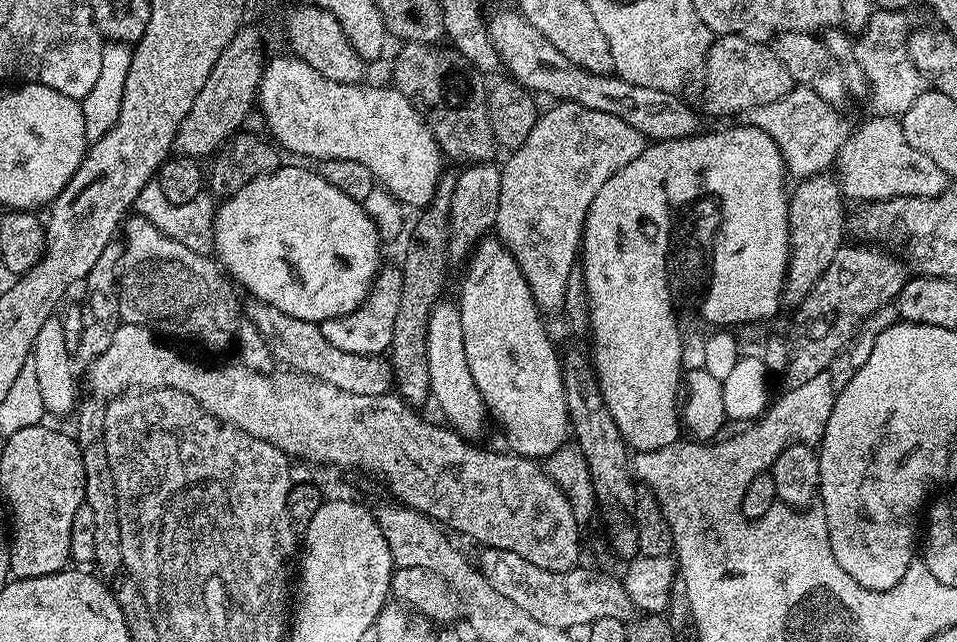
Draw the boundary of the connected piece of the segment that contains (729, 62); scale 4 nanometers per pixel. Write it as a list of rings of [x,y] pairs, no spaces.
[[[738,34],[716,36],[702,61],[704,68],[704,108],[712,116],[732,116],[735,112],[747,114],[752,108],[778,102],[792,91],[794,81],[790,70],[767,43],[755,44]]]

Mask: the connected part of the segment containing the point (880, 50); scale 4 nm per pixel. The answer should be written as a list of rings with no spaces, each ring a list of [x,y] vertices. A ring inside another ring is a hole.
[[[876,10],[866,22],[863,32],[855,37],[857,60],[865,70],[865,76],[871,88],[870,101],[877,113],[886,116],[903,117],[914,98],[926,91],[926,77],[908,53],[910,27],[903,11]]]

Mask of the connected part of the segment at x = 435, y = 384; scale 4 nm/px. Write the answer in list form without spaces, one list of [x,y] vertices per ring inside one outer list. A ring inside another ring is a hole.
[[[441,299],[432,307],[430,322],[426,326],[426,362],[430,362],[430,393],[440,412],[445,416],[447,427],[469,442],[479,441],[484,427],[490,424],[488,408],[482,394],[474,384],[470,365],[466,362],[466,345],[462,339],[462,318],[455,303]]]

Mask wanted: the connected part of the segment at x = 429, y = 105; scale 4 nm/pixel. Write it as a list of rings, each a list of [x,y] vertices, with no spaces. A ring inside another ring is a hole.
[[[405,43],[401,48],[392,64],[391,83],[420,111],[441,153],[449,161],[457,160],[460,166],[489,163],[498,145],[488,117],[486,83],[480,77],[483,75],[451,46]]]

